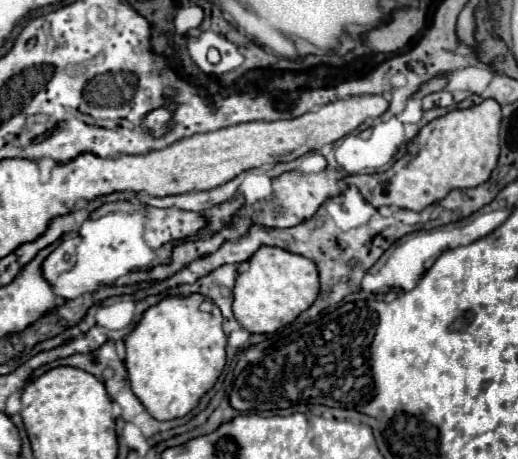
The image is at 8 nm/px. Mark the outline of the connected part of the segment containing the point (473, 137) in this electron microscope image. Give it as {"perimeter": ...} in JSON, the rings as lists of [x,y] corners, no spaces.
{"perimeter":[[[484,100],[478,106],[466,108],[466,110],[450,110],[448,114],[428,122],[420,128],[420,132],[406,144],[406,154],[386,172],[380,174],[352,174],[346,176],[344,184],[356,184],[364,200],[368,200],[374,208],[380,206],[398,206],[406,210],[424,210],[426,206],[442,200],[450,190],[454,188],[474,188],[478,184],[484,184],[490,178],[490,172],[496,168],[500,156],[500,126],[502,112],[500,104],[496,100]]]}

